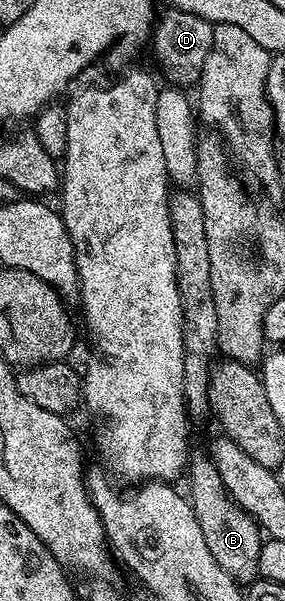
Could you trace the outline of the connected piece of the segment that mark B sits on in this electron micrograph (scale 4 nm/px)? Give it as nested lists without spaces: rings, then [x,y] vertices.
[[[192,455],[189,460],[189,476],[190,472],[191,509],[195,511],[195,517],[201,526],[201,534],[205,534],[209,554],[213,554],[213,558],[217,558],[217,566],[221,566],[221,570],[225,570],[225,574],[229,574],[237,582],[254,581],[259,576],[259,555],[264,542],[259,524],[223,489],[221,474],[217,474],[217,466],[210,455]]]

